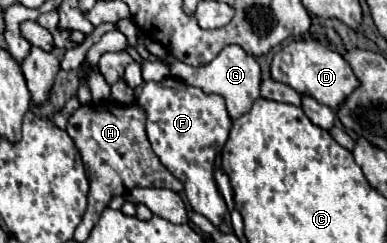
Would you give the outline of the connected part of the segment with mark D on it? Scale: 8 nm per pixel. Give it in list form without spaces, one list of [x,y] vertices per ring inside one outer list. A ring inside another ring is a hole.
[[[292,40],[274,54],[270,72],[272,80],[284,82],[292,86],[298,94],[312,96],[314,100],[330,106],[332,110],[336,110],[336,106],[340,106],[340,102],[344,102],[344,98],[348,98],[348,94],[356,90],[356,76],[352,74],[348,62],[344,62],[344,58],[338,52],[330,50],[318,40]]]

